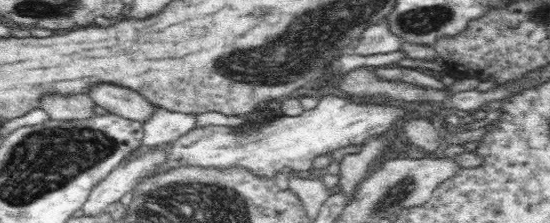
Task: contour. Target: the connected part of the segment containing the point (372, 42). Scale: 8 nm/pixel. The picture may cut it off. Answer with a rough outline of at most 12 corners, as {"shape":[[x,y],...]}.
{"shape":[[385,22],[367,27],[355,52],[369,56],[399,51],[403,39]]}

